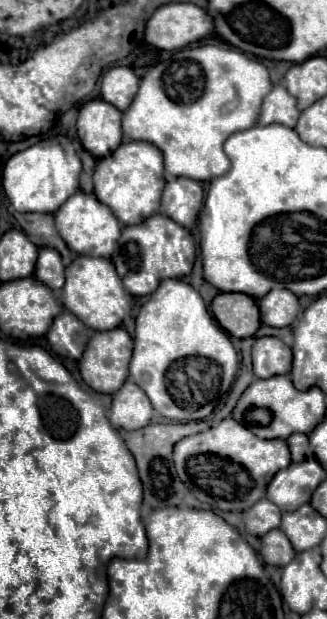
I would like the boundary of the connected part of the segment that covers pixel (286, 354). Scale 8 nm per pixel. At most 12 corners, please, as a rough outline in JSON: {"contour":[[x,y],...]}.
{"contour":[[256,338],[256,378],[288,374],[292,350],[280,338]]}

